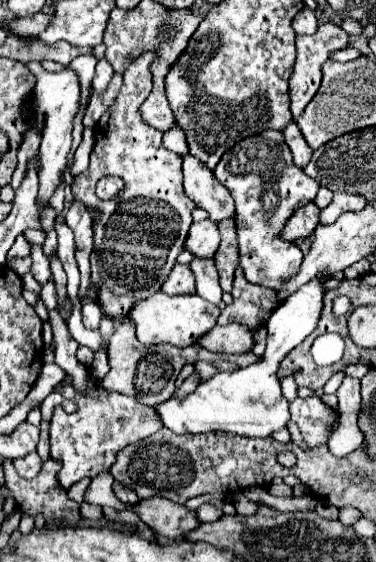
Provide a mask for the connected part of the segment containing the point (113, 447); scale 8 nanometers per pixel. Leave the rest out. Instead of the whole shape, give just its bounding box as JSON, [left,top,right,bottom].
[50,374,162,490]

